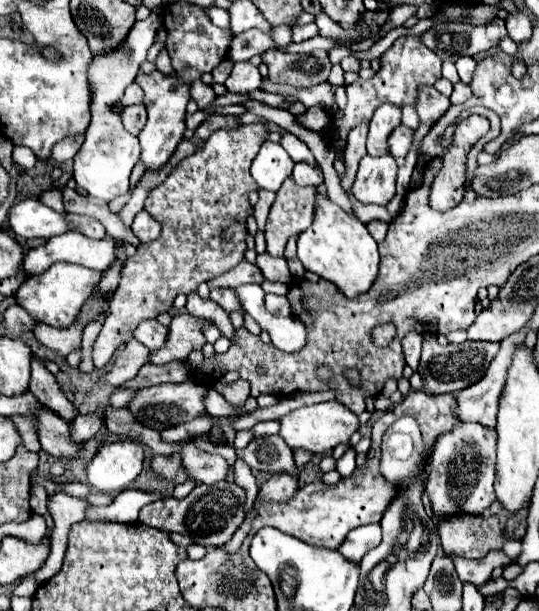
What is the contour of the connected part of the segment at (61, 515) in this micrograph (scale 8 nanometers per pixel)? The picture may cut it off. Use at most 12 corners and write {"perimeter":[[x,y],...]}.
{"perimeter":[[64,492],[48,500],[54,520],[52,550],[30,578],[42,586],[58,574],[72,522],[92,504]]}

